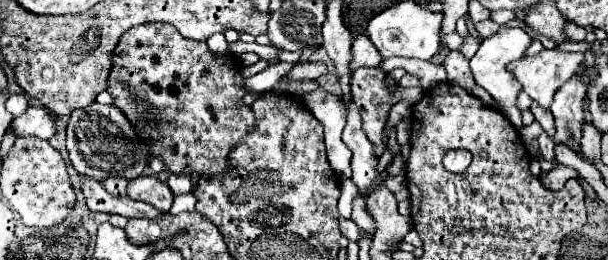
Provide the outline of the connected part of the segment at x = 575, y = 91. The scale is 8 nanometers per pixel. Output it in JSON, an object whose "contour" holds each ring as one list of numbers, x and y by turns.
{"contour":[[575,75,555,93,555,101,551,105,551,113,555,115,555,125,557,125,555,141,567,145,569,135,575,135,575,139,579,141,581,123,585,121,583,115,585,97,587,97,587,81,581,75]]}

